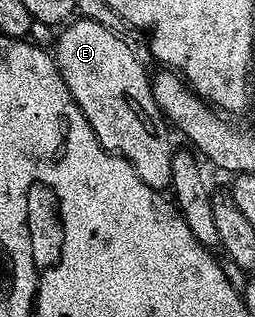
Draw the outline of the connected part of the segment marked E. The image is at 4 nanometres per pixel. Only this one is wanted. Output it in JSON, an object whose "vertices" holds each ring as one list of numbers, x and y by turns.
{"vertices":[[75,18,63,30,53,48,55,64,100,146,106,152,124,156,133,170,137,170,137,178,141,178,145,186,170,189,173,170,172,133,151,93,149,72,143,69,142,62,122,40,122,35,101,26,101,22]]}

